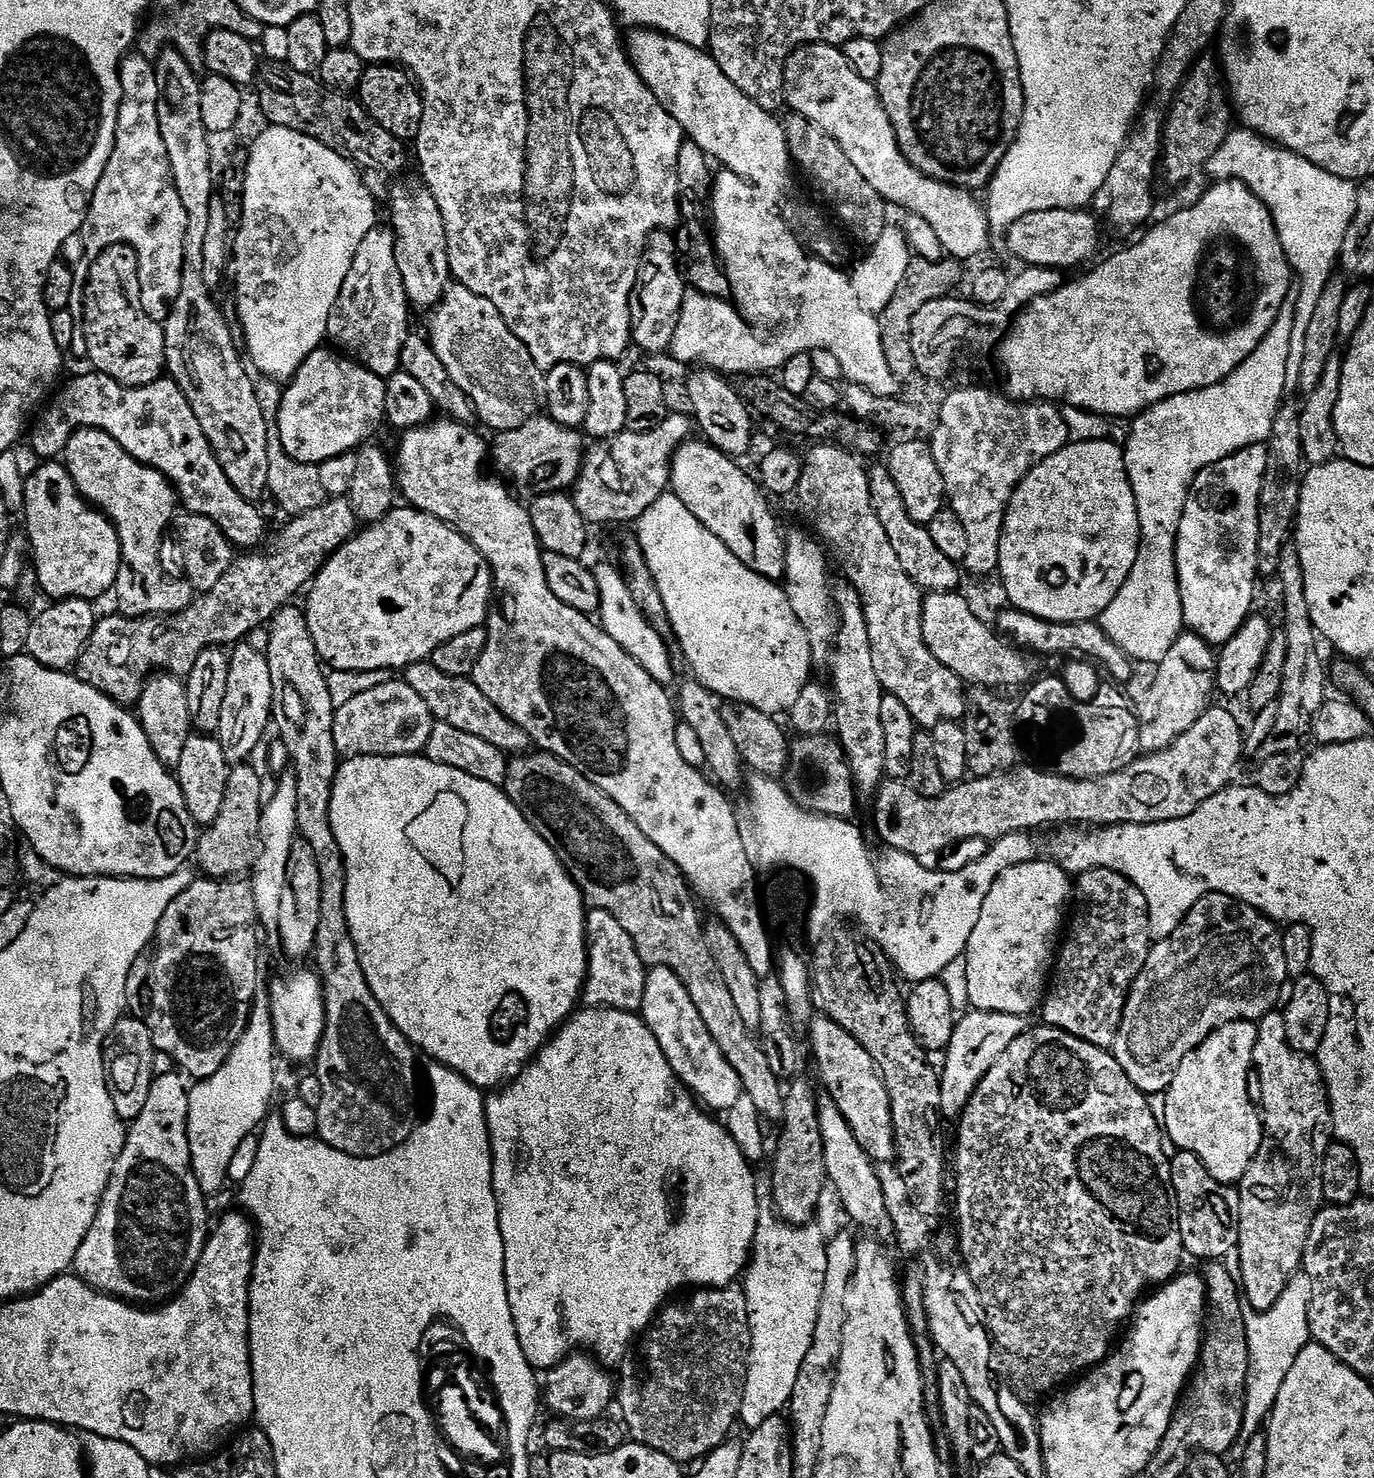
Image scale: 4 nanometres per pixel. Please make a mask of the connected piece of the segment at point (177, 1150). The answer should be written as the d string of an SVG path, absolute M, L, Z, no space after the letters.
M172 1072L165 1076L157 1075L153 1079L150 1098L146 1098L142 1114L131 1121L124 1138L124 1149L114 1166L104 1196L100 1199L94 1226L90 1226L82 1246L78 1246L74 1265L75 1275L97 1292L105 1292L107 1296L117 1296L119 1300L135 1302L140 1306L156 1306L167 1302L184 1287L198 1266L198 1258L202 1258L204 1244L210 1235L208 1208L204 1205L206 1194L198 1186L190 1158L190 1088L183 1075Z

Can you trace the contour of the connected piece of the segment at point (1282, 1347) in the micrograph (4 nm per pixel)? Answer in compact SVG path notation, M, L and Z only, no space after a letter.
M1297 1274L1282 1292L1282 1298L1270 1310L1251 1317L1248 1326L1250 1370L1248 1394L1244 1401L1244 1425L1240 1431L1241 1441L1248 1442L1261 1435L1278 1402L1282 1382L1286 1382L1286 1374L1290 1374L1290 1366L1294 1366L1298 1354L1310 1342L1312 1331L1308 1319L1311 1301L1312 1279L1307 1274Z

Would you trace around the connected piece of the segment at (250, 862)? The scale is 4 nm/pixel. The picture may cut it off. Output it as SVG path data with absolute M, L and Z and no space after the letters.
M248 764L235 765L227 778L218 818L197 837L194 862L209 879L233 879L249 873L261 853L261 775Z

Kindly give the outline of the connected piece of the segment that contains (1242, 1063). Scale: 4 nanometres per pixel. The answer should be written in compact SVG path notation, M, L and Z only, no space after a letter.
M1251 1020L1230 1022L1214 1030L1208 1035L1206 1042L1202 1042L1197 1048L1190 1050L1186 1058L1182 1058L1182 1066L1178 1066L1164 1098L1162 1128L1167 1139L1171 1143L1173 1140L1179 1151L1197 1156L1206 1170L1210 1170L1210 1174L1223 1184L1235 1185L1244 1179L1265 1139L1264 1121L1254 1103L1253 1089L1252 1092L1248 1089L1248 1079L1251 1081L1254 1076L1252 1059L1257 1042L1258 1027Z

